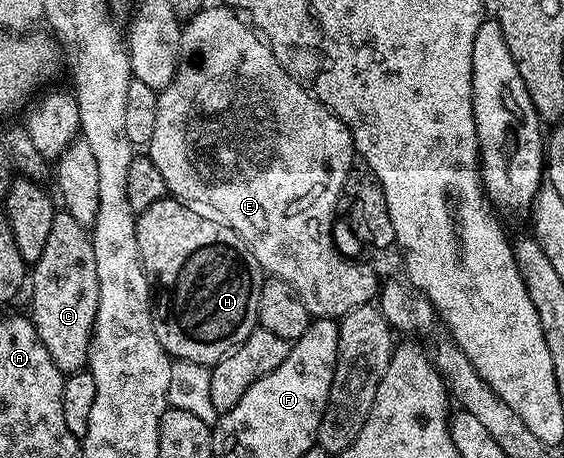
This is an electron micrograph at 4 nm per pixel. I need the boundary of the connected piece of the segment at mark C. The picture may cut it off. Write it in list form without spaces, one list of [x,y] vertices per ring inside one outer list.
[[[66,210],[56,211],[53,227],[41,258],[29,276],[31,312],[29,319],[49,350],[49,358],[64,374],[84,371],[91,355],[91,335],[95,329],[99,305],[97,258],[93,258],[91,233],[72,218]]]

